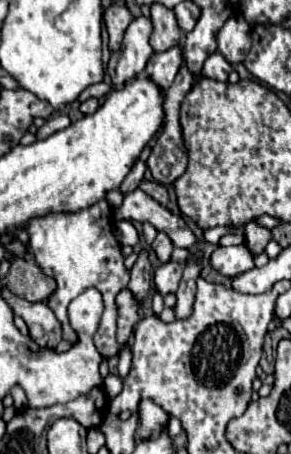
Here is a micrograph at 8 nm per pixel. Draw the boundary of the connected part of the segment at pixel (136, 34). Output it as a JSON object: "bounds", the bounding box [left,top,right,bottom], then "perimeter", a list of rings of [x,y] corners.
{"bounds":[114,16,154,86],"perimeter":[[[138,16],[130,22],[130,26],[124,32],[124,42],[122,42],[122,56],[116,66],[116,76],[114,76],[114,86],[122,86],[136,74],[140,74],[154,54],[148,38],[152,34],[152,20],[146,16]]]}

